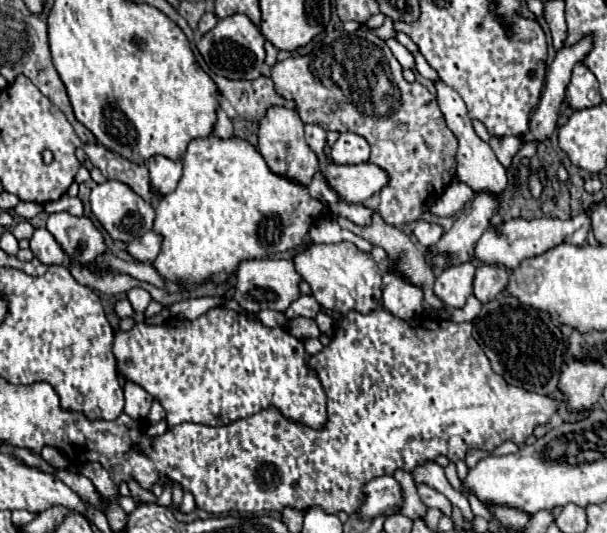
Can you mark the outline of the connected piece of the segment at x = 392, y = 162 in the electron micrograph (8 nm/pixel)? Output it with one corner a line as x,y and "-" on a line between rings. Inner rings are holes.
336,29
328,33
308,55
278,61
272,67
270,77
284,99
296,101
296,111
304,123
316,123
326,131
334,129
340,133
346,129
362,135
370,143
370,163
380,165
390,175
388,185
380,191
378,205
378,213
386,223
402,227
420,219
422,213
428,211
442,197
444,189
452,183
456,175
458,139
448,129
444,115
436,103
436,97
418,81
408,83
402,77
400,63
394,59
386,43
374,33
362,29
346,33
344,29
-
328,101
332,101
332,109
322,111
324,103

